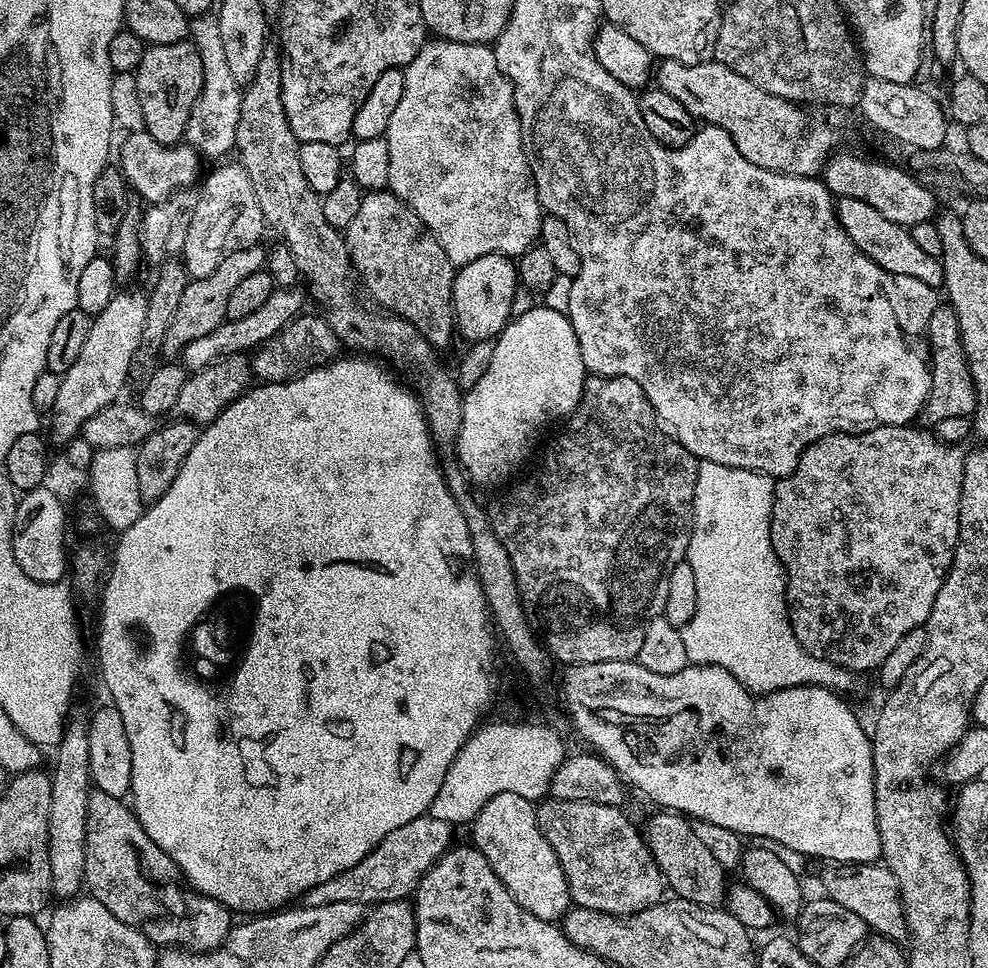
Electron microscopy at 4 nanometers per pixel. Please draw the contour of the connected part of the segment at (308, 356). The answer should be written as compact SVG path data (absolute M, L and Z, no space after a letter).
M298 314L283 330L261 344L250 356L250 367L257 381L266 384L285 384L299 376L301 372L309 372L311 368L323 366L335 359L341 351L340 339L328 329L323 315L304 316Z

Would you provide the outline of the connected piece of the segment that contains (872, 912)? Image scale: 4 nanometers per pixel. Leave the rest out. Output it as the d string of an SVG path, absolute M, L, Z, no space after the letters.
M883 863L828 864L823 868L823 893L830 900L857 914L877 936L886 936L897 942L909 939L910 933L897 879Z

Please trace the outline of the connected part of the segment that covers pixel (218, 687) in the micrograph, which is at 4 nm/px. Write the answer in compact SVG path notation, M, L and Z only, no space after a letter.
M241 584L224 588L224 592L216 592L212 600L200 607L200 617L186 638L182 638L176 660L180 672L184 672L192 684L200 684L200 688L210 690L210 694L219 694L240 676L240 668L244 668L244 660L248 660L248 652L252 652L252 640L256 640L256 624L260 620L260 595Z

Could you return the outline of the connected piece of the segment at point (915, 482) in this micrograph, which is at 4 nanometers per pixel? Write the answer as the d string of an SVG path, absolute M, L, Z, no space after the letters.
M887 424L881 428L871 428L869 432L835 432L829 436L824 436L818 442L814 442L805 450L798 458L798 466L794 466L794 470L789 476L781 476L775 481L772 489L772 545L776 548L778 558L784 567L784 575L786 577L786 599L788 602L788 618L792 621L792 629L798 638L798 642L804 649L814 658L825 660L831 664L836 664L840 668L846 668L853 674L859 672L868 672L879 669L880 663L886 658L886 654L890 654L890 650L894 650L894 646L898 646L898 642L902 642L902 638L906 638L906 634L910 634L910 630L922 628L927 625L928 615L934 606L934 598L938 598L938 590L942 586L942 582L948 573L948 567L952 564L954 558L954 550L958 542L958 534L960 533L960 499L962 498L962 470L964 469L965 449L959 444L946 444L938 439L935 431L928 430L923 432L917 426L909 426L907 424Z

